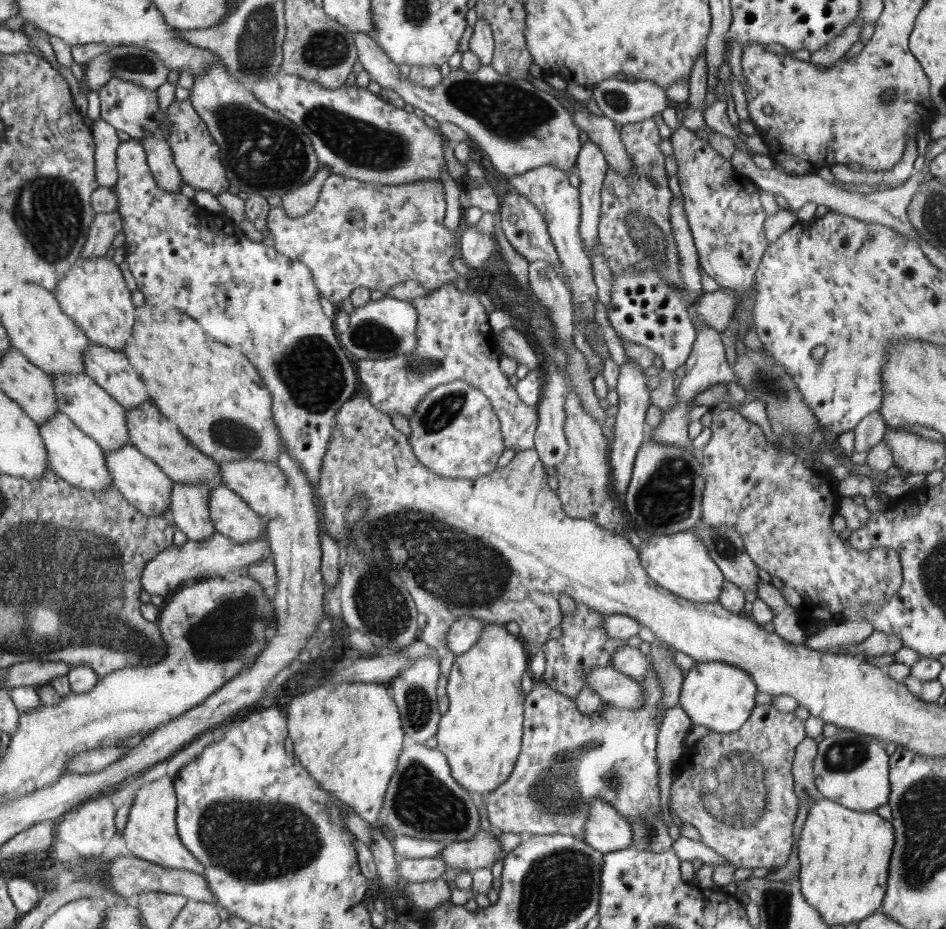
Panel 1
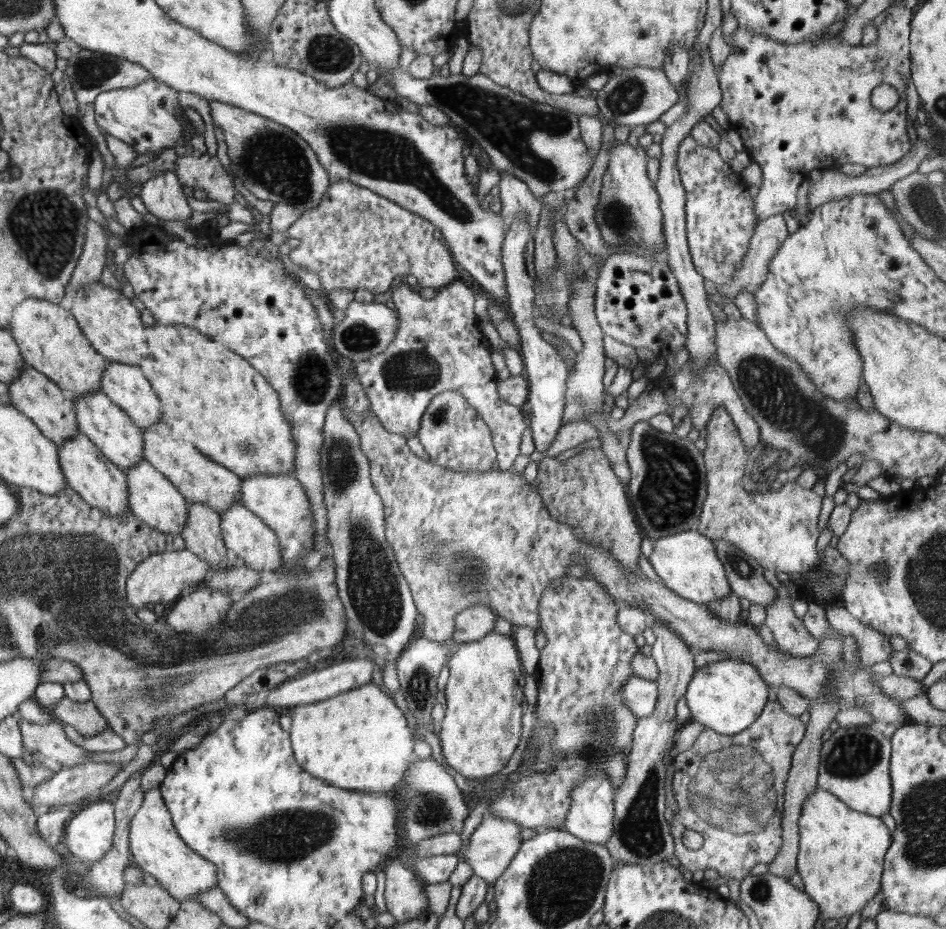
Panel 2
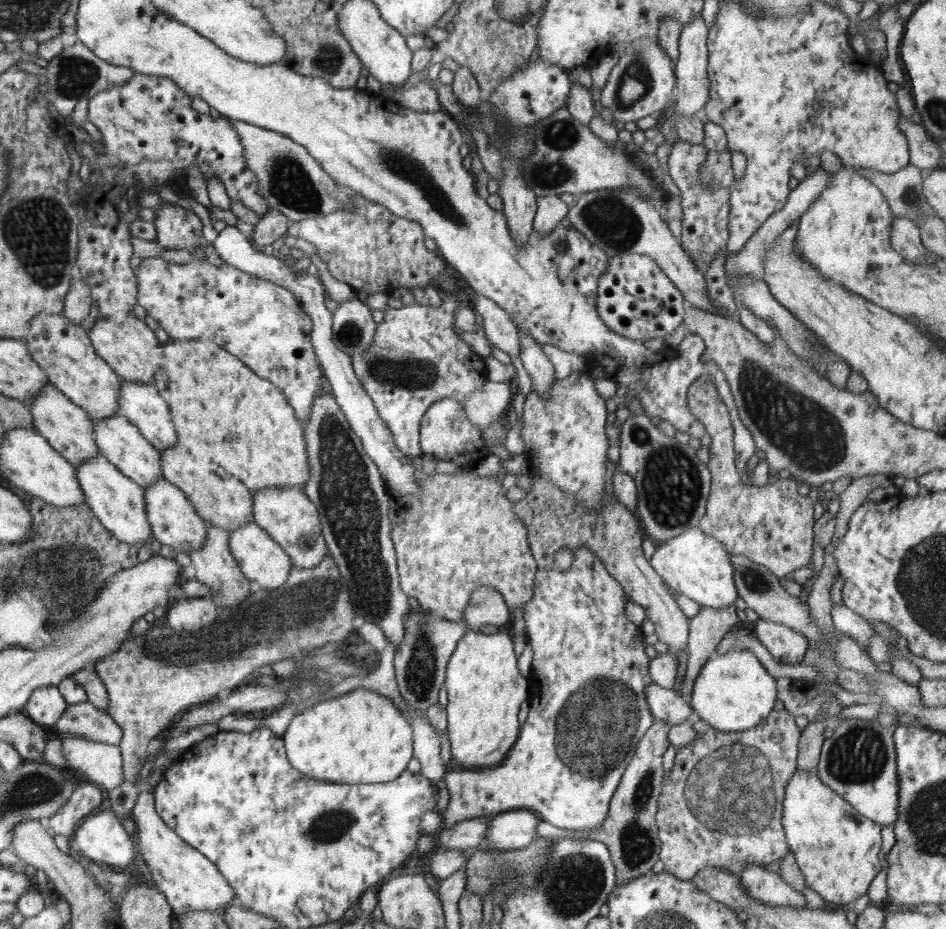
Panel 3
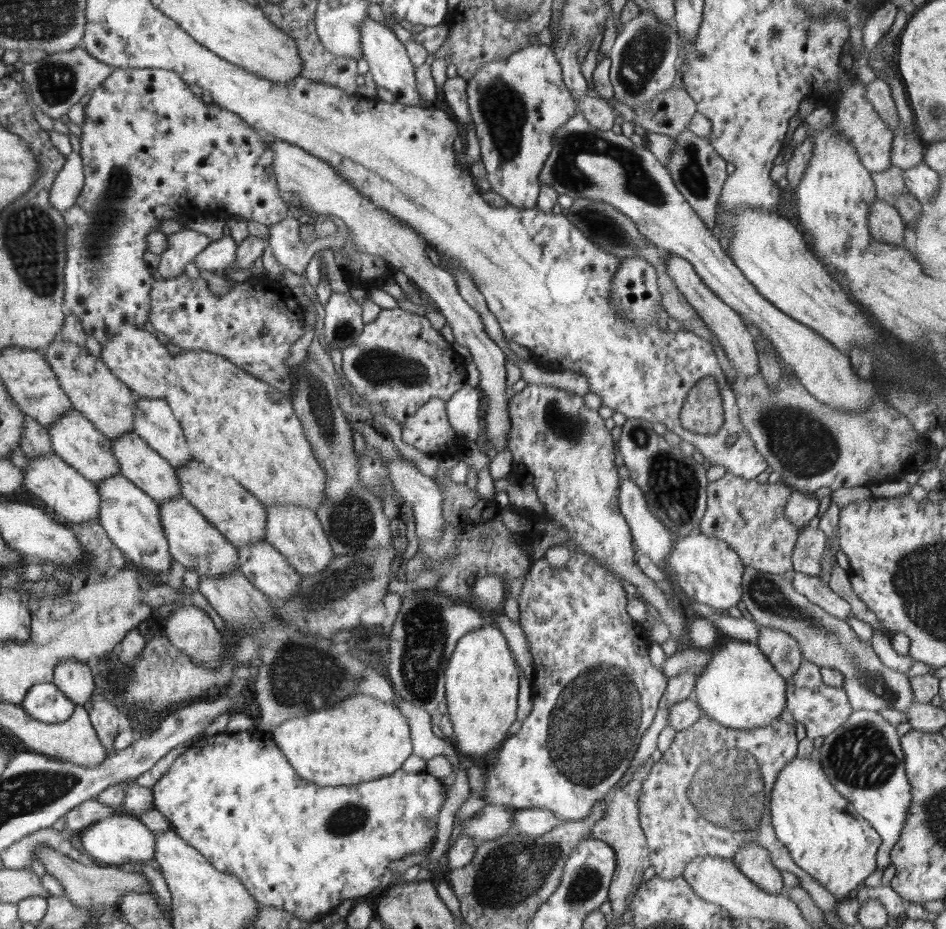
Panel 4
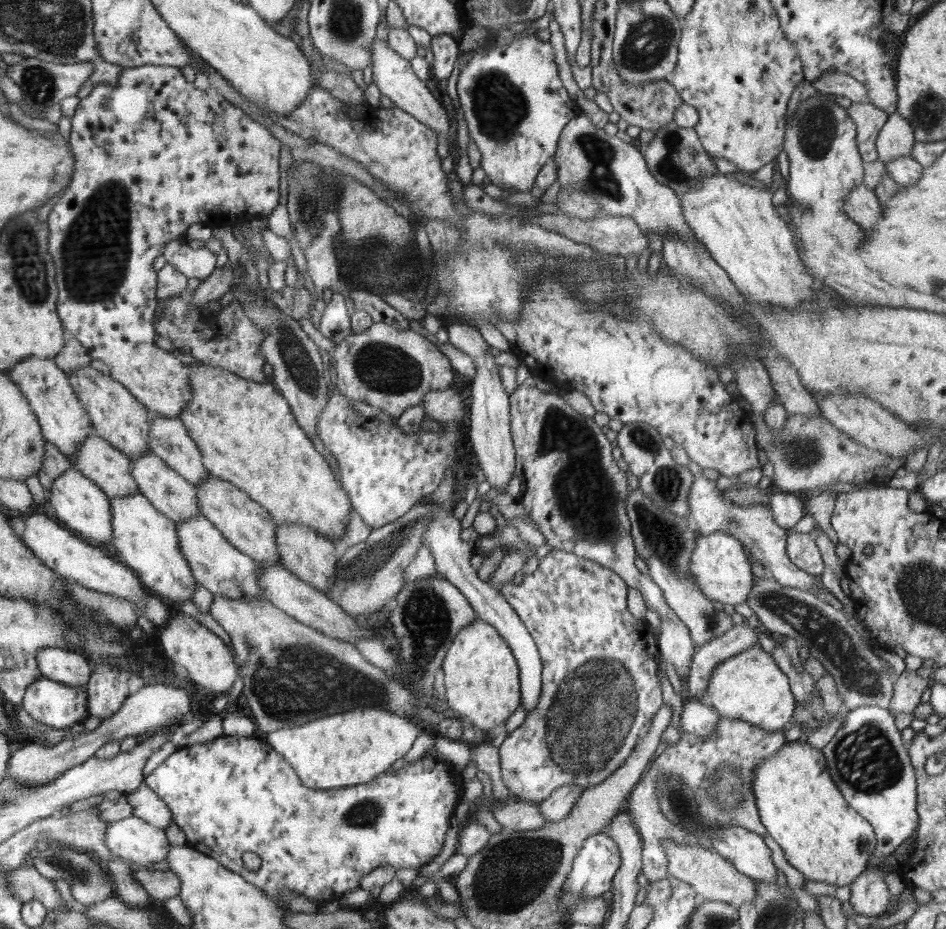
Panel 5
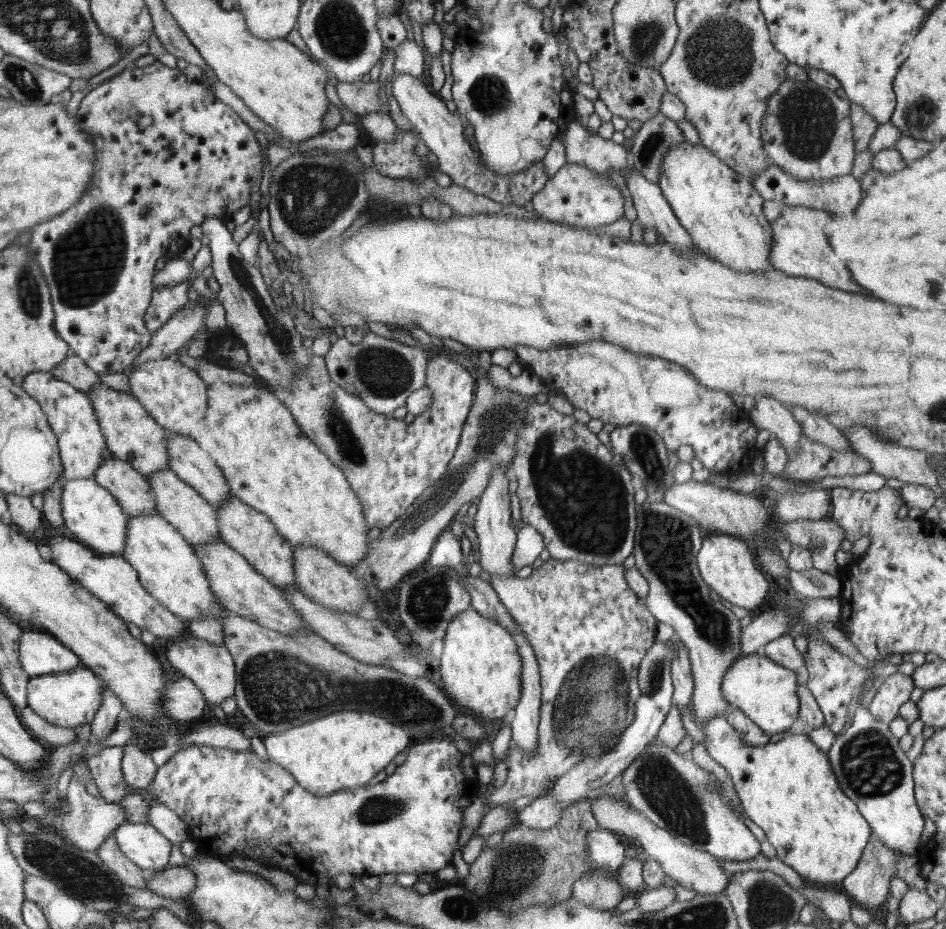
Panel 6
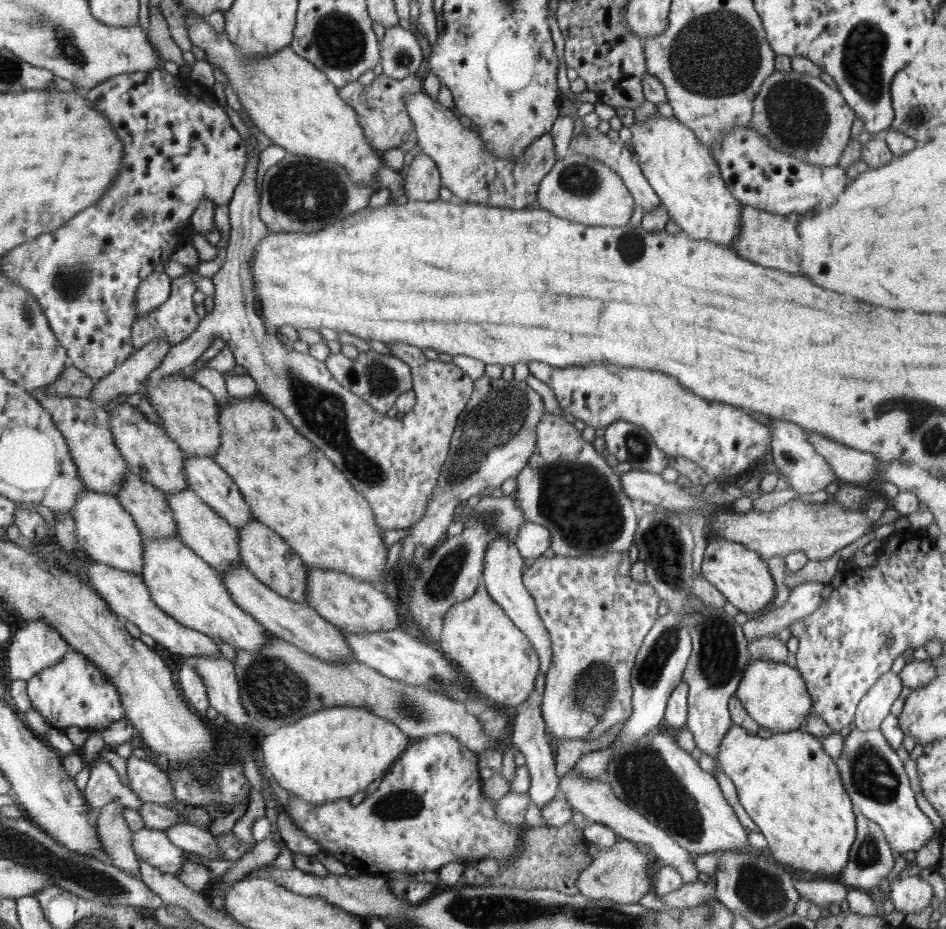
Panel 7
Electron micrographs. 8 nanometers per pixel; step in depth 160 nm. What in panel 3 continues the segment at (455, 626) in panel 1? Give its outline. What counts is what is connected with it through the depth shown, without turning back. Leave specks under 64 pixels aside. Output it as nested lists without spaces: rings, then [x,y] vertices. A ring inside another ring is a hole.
[[[480,587],[471,594],[462,621],[470,631],[480,631],[486,624],[502,625],[508,622],[511,611],[498,591],[490,587]]]

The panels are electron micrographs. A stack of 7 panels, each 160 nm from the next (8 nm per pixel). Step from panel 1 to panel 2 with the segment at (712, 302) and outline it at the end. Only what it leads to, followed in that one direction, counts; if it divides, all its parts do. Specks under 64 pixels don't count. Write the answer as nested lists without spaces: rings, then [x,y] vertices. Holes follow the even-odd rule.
[[[782,213],[772,214],[758,222],[741,267],[728,284],[719,287],[719,293],[725,298],[734,298],[740,291],[754,294],[766,280],[769,262],[788,235]]]

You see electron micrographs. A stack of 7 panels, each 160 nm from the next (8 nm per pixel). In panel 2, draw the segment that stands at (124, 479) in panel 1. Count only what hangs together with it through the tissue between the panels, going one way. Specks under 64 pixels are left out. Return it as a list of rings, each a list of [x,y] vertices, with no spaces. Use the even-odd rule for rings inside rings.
[[[145,458],[136,467],[124,470],[128,473],[129,506],[134,516],[144,521],[150,527],[168,534],[182,534],[189,525],[189,505],[185,495],[173,484],[169,477],[164,476],[154,465]]]

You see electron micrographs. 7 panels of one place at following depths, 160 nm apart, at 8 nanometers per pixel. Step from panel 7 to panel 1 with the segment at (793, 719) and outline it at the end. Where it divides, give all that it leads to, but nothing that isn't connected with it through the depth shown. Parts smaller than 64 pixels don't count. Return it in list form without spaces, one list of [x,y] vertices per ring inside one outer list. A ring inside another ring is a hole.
[[[722,662],[695,663],[685,672],[679,694],[679,705],[693,725],[705,726],[722,734],[736,732],[750,718],[755,709],[757,686],[752,677],[741,668]]]

